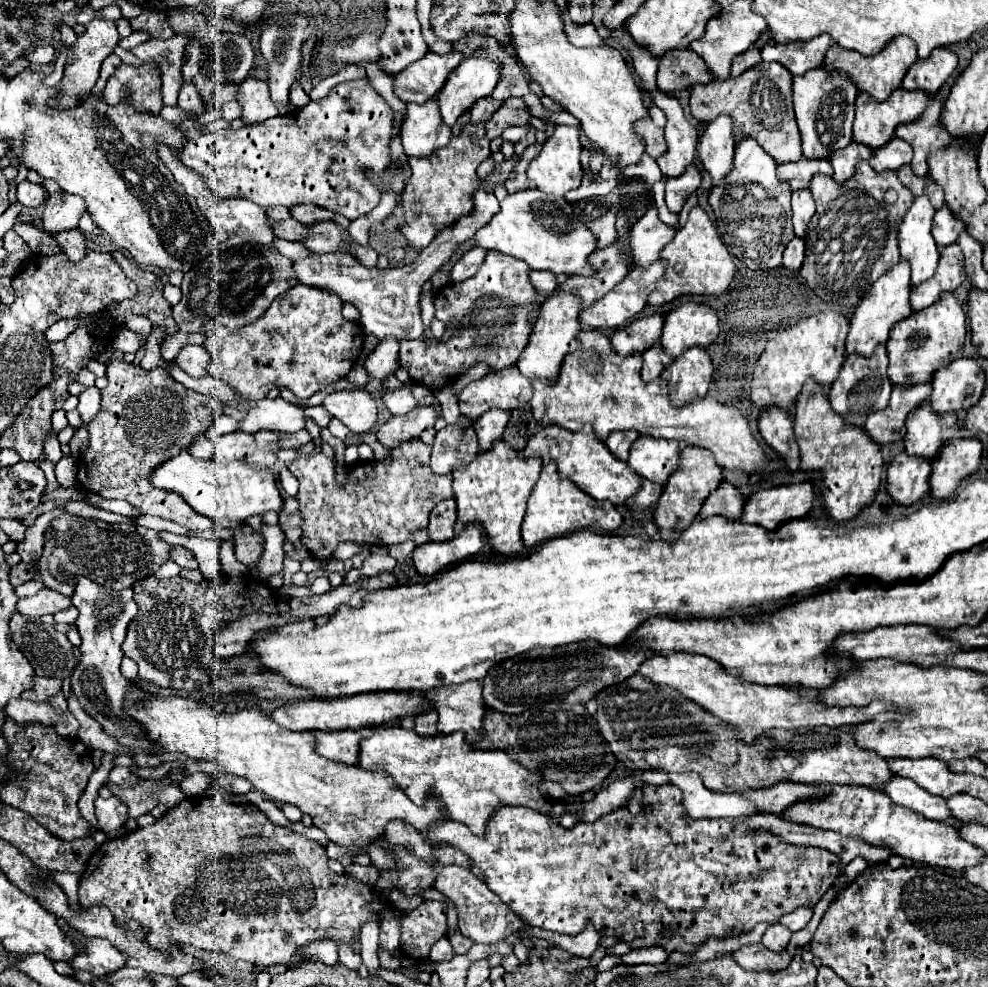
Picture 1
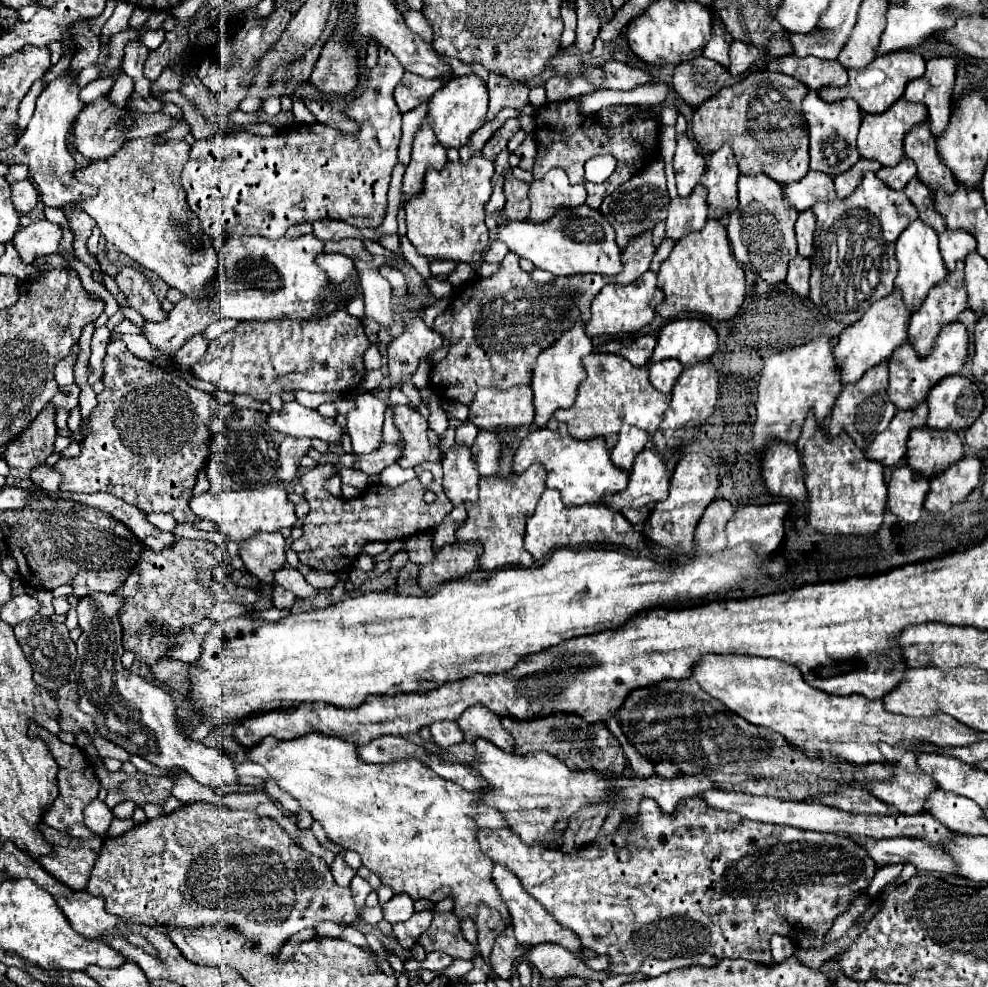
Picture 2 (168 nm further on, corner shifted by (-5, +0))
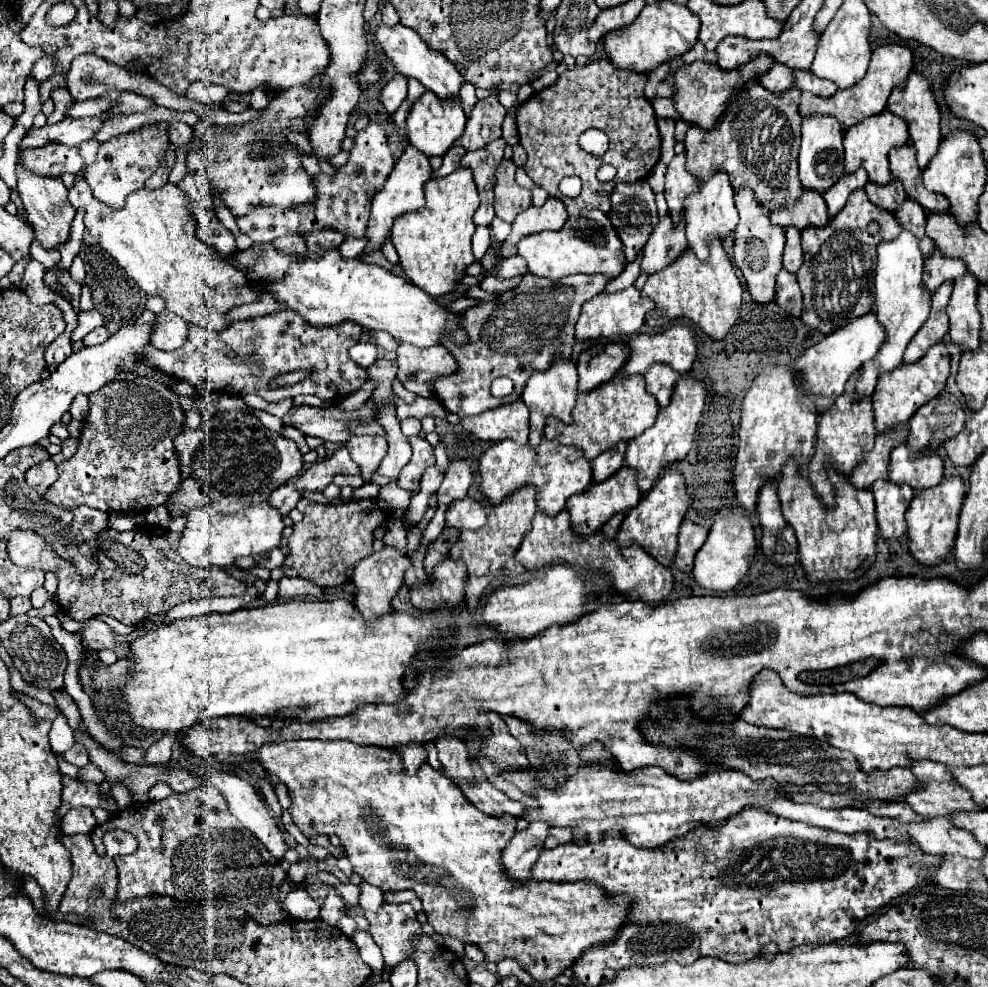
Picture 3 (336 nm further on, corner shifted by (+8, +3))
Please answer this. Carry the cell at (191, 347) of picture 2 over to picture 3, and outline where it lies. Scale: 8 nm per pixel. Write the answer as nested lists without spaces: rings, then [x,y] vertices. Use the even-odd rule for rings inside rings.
[[[148,297],[146,309],[150,309],[160,321],[160,325],[152,333],[152,345],[162,351],[180,349],[188,339],[188,325],[178,323],[180,317],[166,311],[162,297]]]

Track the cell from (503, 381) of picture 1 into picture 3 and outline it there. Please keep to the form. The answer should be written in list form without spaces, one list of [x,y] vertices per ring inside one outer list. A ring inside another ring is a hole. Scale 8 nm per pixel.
[[[522,399],[474,417],[462,417],[460,425],[482,441],[514,439],[520,445],[528,443],[528,409]]]

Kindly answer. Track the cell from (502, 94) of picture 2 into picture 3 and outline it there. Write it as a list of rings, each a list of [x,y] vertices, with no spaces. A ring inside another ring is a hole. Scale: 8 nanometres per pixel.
[[[496,93],[486,99],[480,99],[472,109],[472,115],[466,123],[466,131],[458,139],[458,145],[466,147],[468,151],[482,149],[484,145],[488,145],[490,141],[502,135],[500,127],[504,117],[506,117],[506,109],[498,101]]]

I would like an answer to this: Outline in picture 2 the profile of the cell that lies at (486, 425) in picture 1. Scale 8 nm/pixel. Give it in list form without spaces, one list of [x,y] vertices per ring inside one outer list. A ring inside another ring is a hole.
[[[479,432],[475,444],[471,446],[475,464],[477,464],[477,472],[481,478],[485,476],[493,476],[499,468],[499,454],[501,454],[501,442],[499,436],[493,432]]]

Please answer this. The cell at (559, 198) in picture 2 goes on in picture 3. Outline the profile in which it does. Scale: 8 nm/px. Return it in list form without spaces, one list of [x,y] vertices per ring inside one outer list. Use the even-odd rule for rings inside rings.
[[[548,197],[542,207],[532,205],[530,209],[524,209],[522,213],[518,213],[516,221],[512,223],[512,233],[502,243],[500,255],[502,257],[514,255],[516,253],[516,243],[526,235],[546,231],[546,229],[562,229],[566,219],[568,219],[566,207],[558,197],[556,199]]]

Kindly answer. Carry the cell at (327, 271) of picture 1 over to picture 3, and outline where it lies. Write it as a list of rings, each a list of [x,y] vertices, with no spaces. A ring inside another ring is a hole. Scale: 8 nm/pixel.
[[[400,343],[398,353],[398,373],[396,379],[412,393],[422,397],[432,397],[432,381],[440,375],[456,371],[454,357],[442,345],[420,349],[410,343]]]

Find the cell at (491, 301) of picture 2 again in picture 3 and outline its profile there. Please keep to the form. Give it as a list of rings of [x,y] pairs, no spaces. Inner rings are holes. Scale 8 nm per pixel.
[[[528,273],[522,277],[520,285],[516,285],[514,289],[498,293],[498,301],[478,301],[478,305],[474,305],[458,315],[458,327],[464,329],[468,335],[466,345],[454,345],[454,339],[448,333],[442,333],[442,343],[454,355],[454,359],[458,363],[458,371],[450,377],[434,379],[434,385],[432,385],[434,397],[450,413],[456,413],[458,417],[478,415],[482,411],[488,411],[488,409],[494,409],[498,405],[518,399],[528,377],[534,373],[534,369],[548,369],[554,353],[560,353],[562,357],[570,357],[572,345],[574,345],[574,325],[578,321],[582,303],[588,301],[590,297],[602,293],[610,281],[612,279],[602,277],[602,275],[570,275],[562,281],[550,281],[546,277]],[[498,377],[510,377],[514,381],[514,391],[510,395],[494,397],[490,393],[490,385]]]

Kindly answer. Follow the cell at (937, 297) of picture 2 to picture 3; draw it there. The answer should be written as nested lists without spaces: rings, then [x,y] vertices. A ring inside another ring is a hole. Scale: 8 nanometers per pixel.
[[[946,283],[946,285],[940,285],[936,289],[936,293],[932,295],[930,317],[926,319],[926,323],[920,327],[920,331],[908,343],[908,349],[904,353],[904,363],[914,363],[920,357],[924,357],[926,351],[932,345],[936,345],[938,341],[942,341],[944,335],[948,333],[946,307],[948,307],[948,301],[950,301],[950,293],[952,293],[952,285]]]

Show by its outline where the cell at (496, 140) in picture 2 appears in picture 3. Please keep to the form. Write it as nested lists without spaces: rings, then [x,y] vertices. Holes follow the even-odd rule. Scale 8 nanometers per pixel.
[[[500,137],[500,139],[494,139],[490,145],[486,145],[486,149],[482,149],[482,151],[480,149],[478,151],[468,151],[462,157],[460,163],[464,167],[472,169],[474,183],[476,183],[478,191],[490,189],[494,185],[494,171],[496,171],[496,167],[502,161],[504,147],[506,147],[506,141]]]

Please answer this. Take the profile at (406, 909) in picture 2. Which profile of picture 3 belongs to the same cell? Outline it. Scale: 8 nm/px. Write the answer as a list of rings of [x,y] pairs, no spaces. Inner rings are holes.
[[[362,883],[360,885],[360,907],[364,911],[378,911],[382,909],[382,905],[386,905],[386,899],[384,899],[384,891],[370,885],[370,883]]]

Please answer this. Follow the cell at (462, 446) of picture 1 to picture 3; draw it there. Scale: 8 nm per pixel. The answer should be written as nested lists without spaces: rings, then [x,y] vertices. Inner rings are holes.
[[[472,497],[454,499],[446,509],[446,525],[452,525],[456,529],[480,529],[484,523],[484,507]]]

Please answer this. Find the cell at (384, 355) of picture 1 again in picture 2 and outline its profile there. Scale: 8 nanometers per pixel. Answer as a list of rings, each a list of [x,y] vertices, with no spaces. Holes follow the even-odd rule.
[[[393,406],[393,412],[395,424],[405,438],[405,450],[399,462],[401,468],[415,468],[423,462],[437,462],[443,458],[443,452],[429,442],[427,420],[419,412],[407,406]]]

